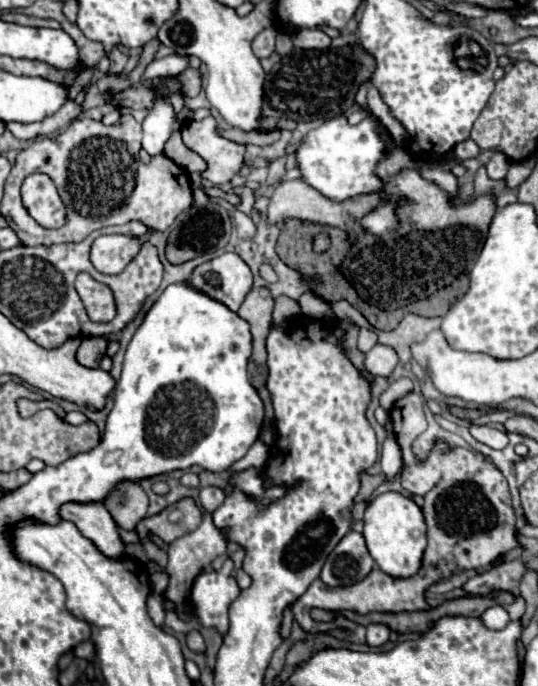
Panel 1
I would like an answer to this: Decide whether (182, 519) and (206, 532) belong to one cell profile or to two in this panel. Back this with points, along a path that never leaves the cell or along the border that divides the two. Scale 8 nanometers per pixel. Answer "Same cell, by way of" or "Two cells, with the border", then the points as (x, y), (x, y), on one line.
Two cells, with the border (166, 546), (174, 540), (196, 530), (202, 523), (203, 515)

